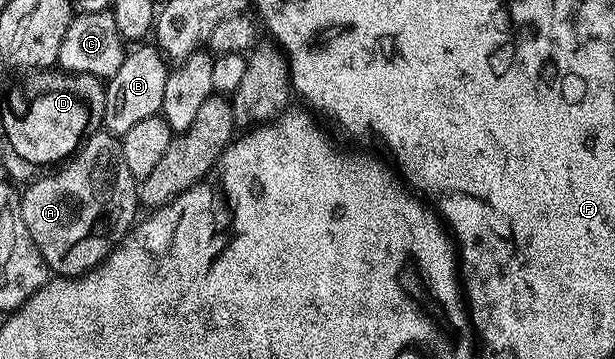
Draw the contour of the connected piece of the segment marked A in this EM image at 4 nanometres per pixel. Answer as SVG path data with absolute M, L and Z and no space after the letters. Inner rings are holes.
M103 128L97 130L97 134L92 132L85 137L80 149L63 165L45 173L48 174L45 178L30 183L18 198L18 213L26 224L26 232L30 232L30 240L34 240L45 267L49 271L56 270L52 272L60 276L85 274L103 262L138 218L138 179L130 172L130 168L126 168L126 156L122 156L120 138Z

